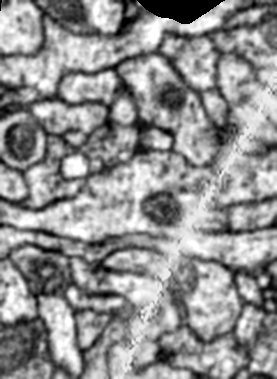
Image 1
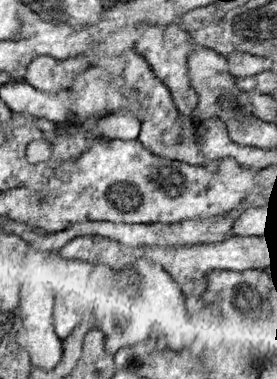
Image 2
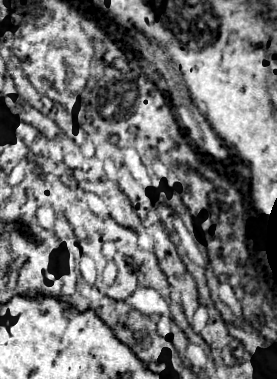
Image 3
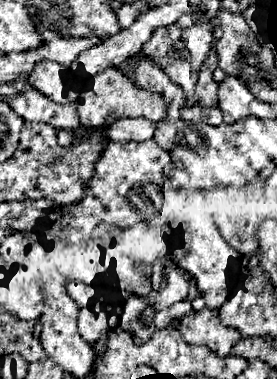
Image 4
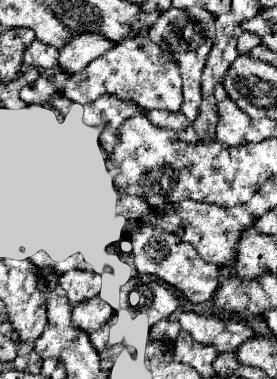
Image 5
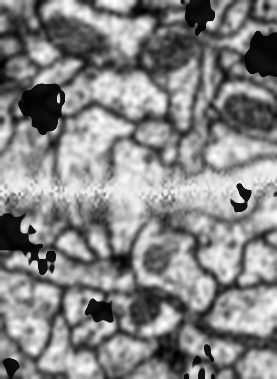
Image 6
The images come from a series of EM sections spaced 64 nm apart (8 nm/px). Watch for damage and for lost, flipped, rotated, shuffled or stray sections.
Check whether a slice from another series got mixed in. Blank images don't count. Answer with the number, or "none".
3

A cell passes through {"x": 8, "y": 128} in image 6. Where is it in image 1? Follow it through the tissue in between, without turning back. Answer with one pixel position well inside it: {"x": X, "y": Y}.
{"x": 19, "y": 142}

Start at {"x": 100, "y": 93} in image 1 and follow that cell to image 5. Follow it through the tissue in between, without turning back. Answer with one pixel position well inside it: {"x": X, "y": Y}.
{"x": 37, "y": 55}

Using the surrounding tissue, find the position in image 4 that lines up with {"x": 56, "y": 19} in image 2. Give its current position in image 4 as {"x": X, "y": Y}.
{"x": 62, "y": 26}

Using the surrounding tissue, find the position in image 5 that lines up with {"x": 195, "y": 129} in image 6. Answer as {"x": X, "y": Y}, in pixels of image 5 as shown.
{"x": 208, "y": 113}

